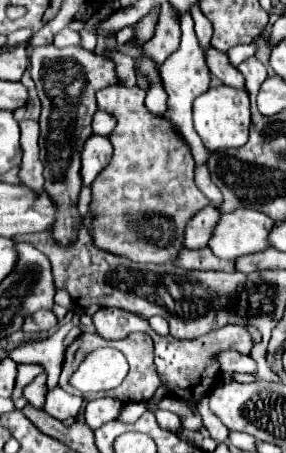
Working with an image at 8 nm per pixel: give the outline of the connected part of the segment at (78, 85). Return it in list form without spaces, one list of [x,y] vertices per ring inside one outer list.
[[[53,44],[33,48],[31,52],[31,78],[37,86],[43,110],[41,110],[41,162],[45,166],[45,188],[57,198],[57,206],[61,206],[61,218],[57,218],[57,226],[53,226],[53,240],[57,246],[69,248],[77,240],[79,226],[83,216],[77,209],[79,190],[81,190],[81,150],[85,140],[93,134],[91,118],[97,112],[95,92],[117,84],[115,64],[107,58],[99,58],[97,54],[77,54],[77,46],[57,48]]]

